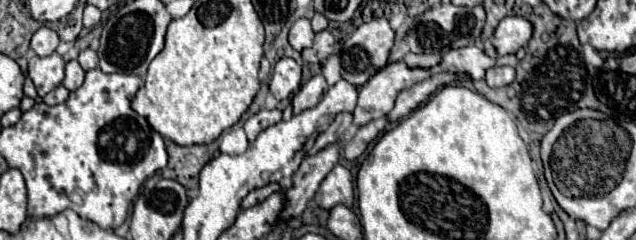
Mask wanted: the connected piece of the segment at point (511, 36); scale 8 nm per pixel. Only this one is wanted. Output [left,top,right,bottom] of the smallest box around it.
[493,16,533,56]

